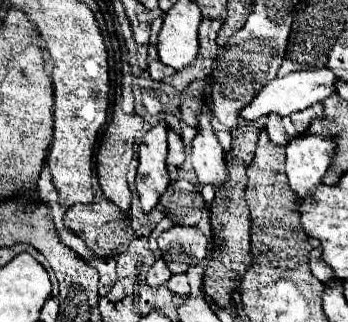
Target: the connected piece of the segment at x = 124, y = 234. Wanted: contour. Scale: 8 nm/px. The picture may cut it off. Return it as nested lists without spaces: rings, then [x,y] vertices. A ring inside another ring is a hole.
[[[93,168],[93,181],[92,186],[94,188],[94,201],[90,205],[74,205],[66,211],[64,215],[64,225],[74,231],[80,239],[84,239],[86,247],[96,255],[96,257],[114,257],[118,253],[124,253],[134,237],[132,233],[132,227],[130,227],[130,219],[128,215],[122,215],[122,211],[118,211],[118,207],[114,207],[114,203],[110,203],[102,191],[100,191],[100,185],[98,183],[98,177],[96,169]]]

